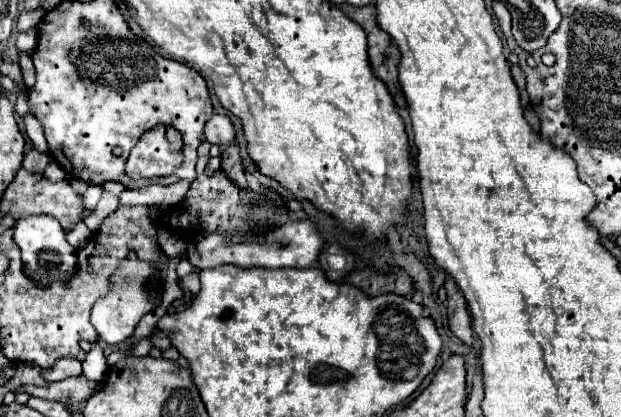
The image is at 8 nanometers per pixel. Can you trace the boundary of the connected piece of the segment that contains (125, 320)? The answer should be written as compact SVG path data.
M128 256L128 260L124 260L124 266L116 270L116 284L120 284L120 290L112 290L108 298L96 302L96 306L92 308L92 326L96 328L100 340L104 340L106 344L120 344L130 338L140 318L154 308L154 294L150 290L144 290L148 274L152 274L152 270L148 270L146 262L138 260L136 256Z

